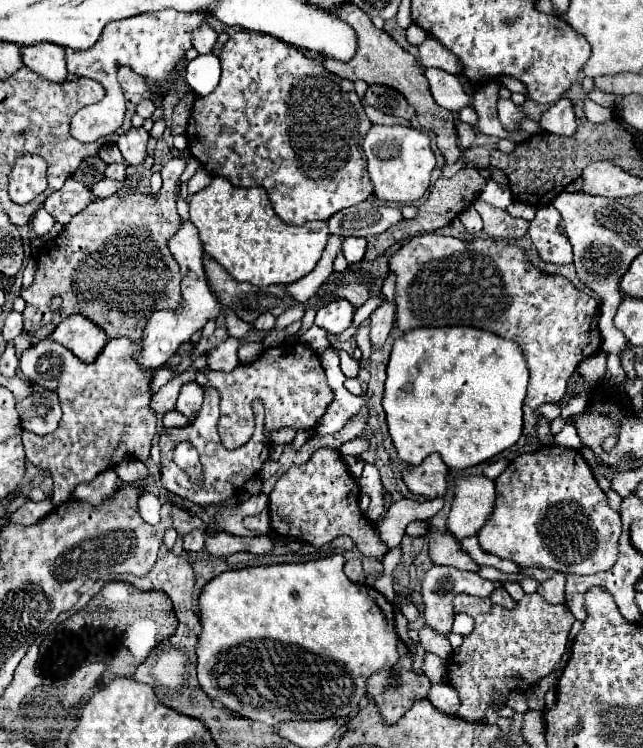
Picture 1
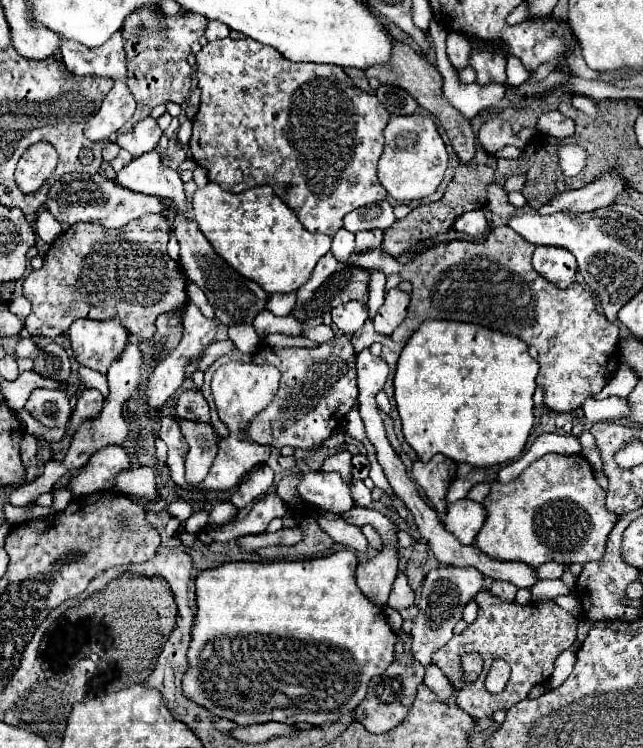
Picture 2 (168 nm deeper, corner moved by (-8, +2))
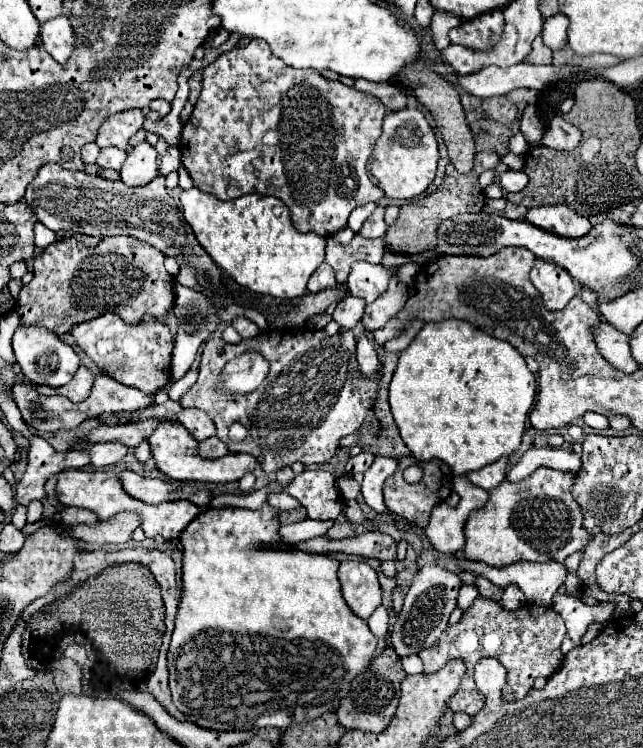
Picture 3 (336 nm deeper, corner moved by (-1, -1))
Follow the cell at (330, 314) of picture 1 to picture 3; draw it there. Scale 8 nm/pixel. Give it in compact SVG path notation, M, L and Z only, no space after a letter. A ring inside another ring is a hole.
M347 296L343 298L335 312L333 312L333 320L343 328L343 330L351 330L355 328L355 324L361 320L363 316L363 310L365 310L365 300L361 298L355 298L355 296Z

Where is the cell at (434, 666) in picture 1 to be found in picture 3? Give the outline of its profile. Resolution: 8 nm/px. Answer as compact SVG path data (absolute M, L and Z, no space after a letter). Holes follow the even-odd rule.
M427 564L423 566L415 578L413 584L405 596L403 608L397 614L397 622L391 628L391 646L397 656L409 656L409 654L419 654L425 648L431 648L441 632L447 628L449 614L457 606L457 592L461 588L461 580L455 572L443 570L437 564Z

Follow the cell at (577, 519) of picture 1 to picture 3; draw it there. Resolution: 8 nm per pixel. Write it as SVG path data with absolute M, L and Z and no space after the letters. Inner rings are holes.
M539 468L529 478L513 484L503 480L499 486L489 490L489 500L483 508L473 510L465 522L465 546L463 556L473 562L485 562L493 568L503 568L515 562L563 562L569 554L583 550L591 536L581 528L581 508L571 496L575 476L569 472L557 472L551 468Z

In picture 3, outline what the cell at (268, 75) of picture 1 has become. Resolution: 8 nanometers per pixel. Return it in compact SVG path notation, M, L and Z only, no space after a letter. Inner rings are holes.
M255 38L245 48L221 54L203 70L203 88L191 118L183 126L179 150L195 188L219 200L253 192L275 196L285 202L299 232L315 232L327 238L347 226L347 218L357 206L383 198L383 192L367 176L367 160L381 136L385 112L375 96L325 80L319 72L291 68L271 52L265 40Z

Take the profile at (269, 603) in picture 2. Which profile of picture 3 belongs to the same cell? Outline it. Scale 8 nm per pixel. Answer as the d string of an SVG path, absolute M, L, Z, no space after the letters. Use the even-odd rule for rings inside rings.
M263 504L259 510L245 510L245 508L207 508L201 512L183 532L181 532L181 544L183 544L183 592L175 616L175 630L171 634L169 652L167 652L167 666L169 666L169 688L173 696L173 704L181 714L187 716L189 722L215 732L233 732L233 730L261 730L267 726L275 726L279 730L285 730L293 724L311 722L327 712L335 712L341 698L349 694L351 680L357 676L357 672L363 672L363 668L369 666L373 660L373 652L377 646L377 638L371 634L367 622L351 612L351 608L345 604L341 596L341 586L337 580L337 568L339 562L331 556L319 556L319 554L305 554L290 545L282 542L279 536L279 510L275 510L271 504ZM281 618L287 626L287 630L277 630L273 626L273 620Z

